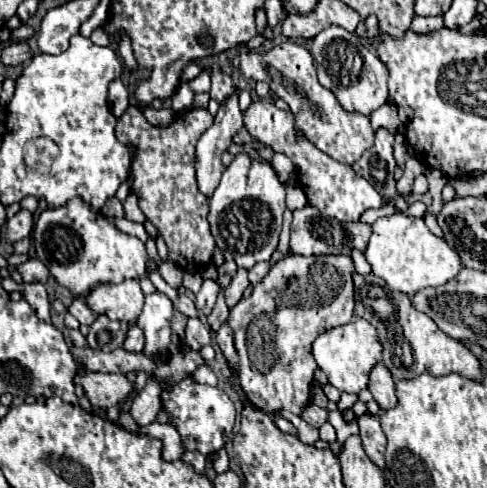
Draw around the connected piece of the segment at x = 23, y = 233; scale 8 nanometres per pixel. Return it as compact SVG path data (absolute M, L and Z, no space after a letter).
M20 210L14 218L8 218L6 222L6 238L8 242L18 242L32 234L34 228L34 216L28 210Z

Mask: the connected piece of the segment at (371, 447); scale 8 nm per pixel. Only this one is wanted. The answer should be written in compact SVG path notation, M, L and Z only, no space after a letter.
M364 414L364 416L358 418L358 426L360 426L360 438L362 438L362 444L364 444L368 458L374 464L378 464L380 468L384 468L386 436L382 432L380 418L374 416L374 414Z

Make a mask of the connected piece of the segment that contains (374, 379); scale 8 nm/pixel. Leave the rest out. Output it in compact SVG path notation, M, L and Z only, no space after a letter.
M378 362L378 364L370 370L368 390L372 392L372 396L374 396L374 400L378 402L380 408L384 408L384 410L394 408L394 404L396 404L394 380L392 380L390 370L388 370L382 362Z

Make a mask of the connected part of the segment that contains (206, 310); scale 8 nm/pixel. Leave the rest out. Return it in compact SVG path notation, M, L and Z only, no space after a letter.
M212 278L204 280L200 292L196 294L196 306L198 306L198 310L200 310L202 314L206 314L206 316L210 314L210 310L214 308L214 302L216 302L216 298L218 298L218 292L220 292L218 280L212 280Z

